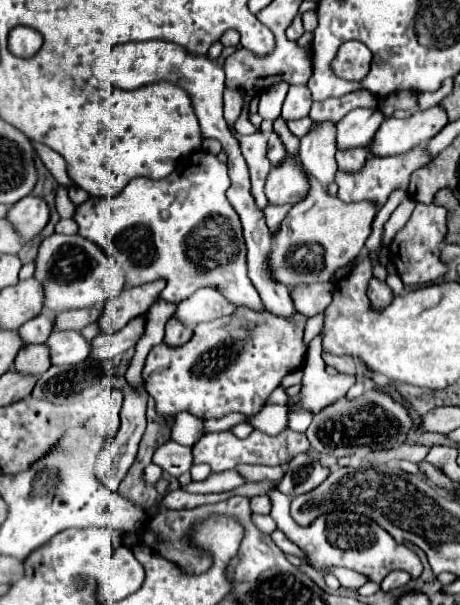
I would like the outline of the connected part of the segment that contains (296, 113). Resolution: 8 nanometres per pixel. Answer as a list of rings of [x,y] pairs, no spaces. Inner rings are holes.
[[[290,87],[282,105],[282,117],[286,121],[302,119],[308,115],[310,105],[312,105],[312,99],[310,99],[308,87]]]

